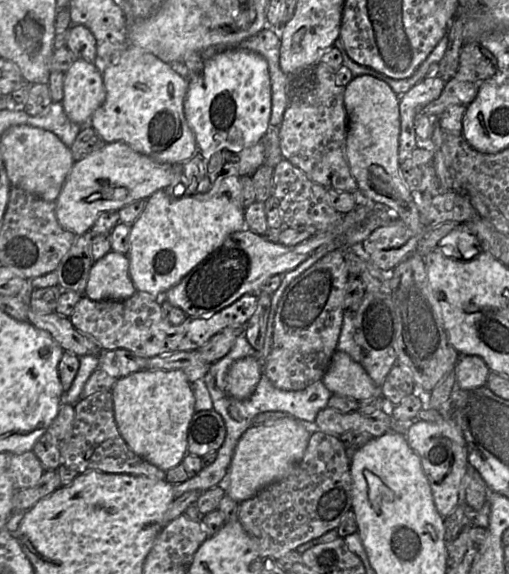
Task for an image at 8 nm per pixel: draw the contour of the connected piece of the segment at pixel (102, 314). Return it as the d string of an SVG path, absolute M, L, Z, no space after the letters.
M137 291L122 301L94 301L83 295L69 319L76 329L93 339L101 350L125 349L151 358L161 354L198 350L227 327L245 327L255 311L257 301L257 294L244 294L216 313L208 316L187 316L184 322L174 326L164 317L161 300L147 292Z

